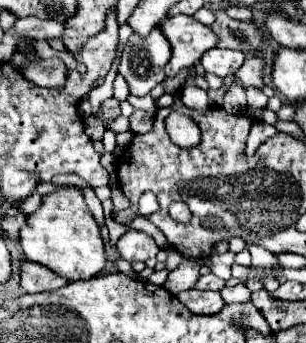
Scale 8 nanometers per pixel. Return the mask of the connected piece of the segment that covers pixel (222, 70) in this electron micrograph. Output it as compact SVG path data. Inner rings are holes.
M217 47L201 57L203 69L207 73L215 73L221 79L227 75L235 75L237 69L243 65L243 61L245 61L245 55L241 51L217 49Z

